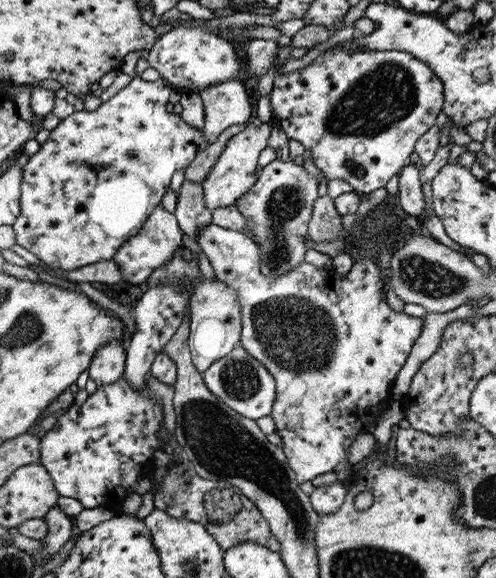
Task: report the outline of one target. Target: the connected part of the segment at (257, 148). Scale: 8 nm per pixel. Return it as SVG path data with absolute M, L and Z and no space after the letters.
M250 121L243 126L243 130L231 135L226 140L220 156L217 157L213 168L202 182L205 206L209 212L221 207L235 205L238 199L256 183L259 173L258 158L262 150L267 147L267 140L269 140L272 128L271 122L263 123L257 127Z

